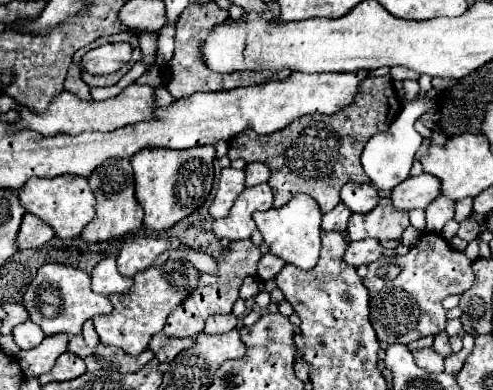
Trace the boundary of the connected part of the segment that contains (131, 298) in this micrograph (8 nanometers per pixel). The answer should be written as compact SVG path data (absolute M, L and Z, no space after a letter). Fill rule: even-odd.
M181 246L177 250L171 250L159 256L159 262L139 272L139 276L135 276L133 280L135 284L131 286L131 292L123 296L109 296L113 304L113 312L107 316L95 316L93 322L95 322L95 330L99 334L101 344L121 348L129 356L139 356L141 352L147 350L151 336L163 330L167 316L189 294L197 290L199 270L187 260L187 248Z

